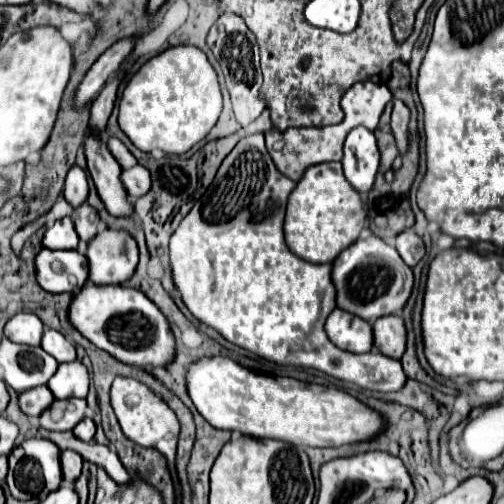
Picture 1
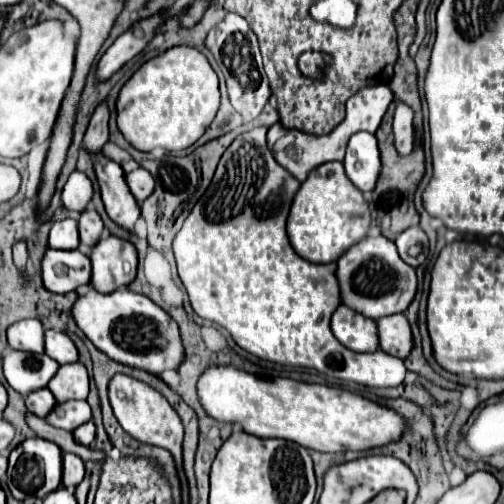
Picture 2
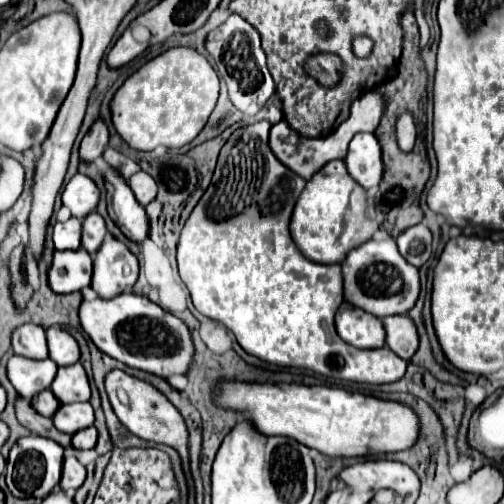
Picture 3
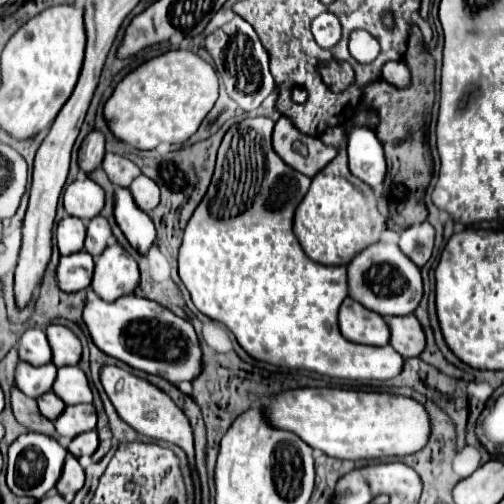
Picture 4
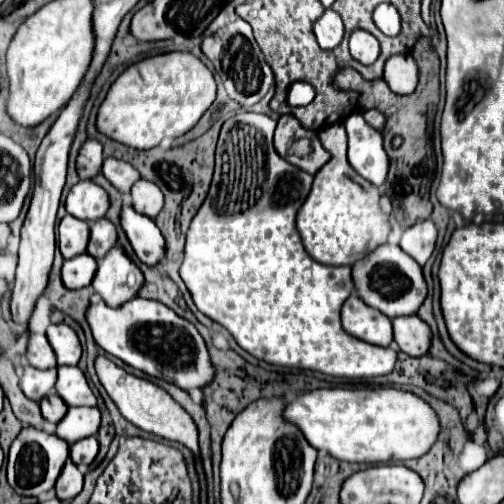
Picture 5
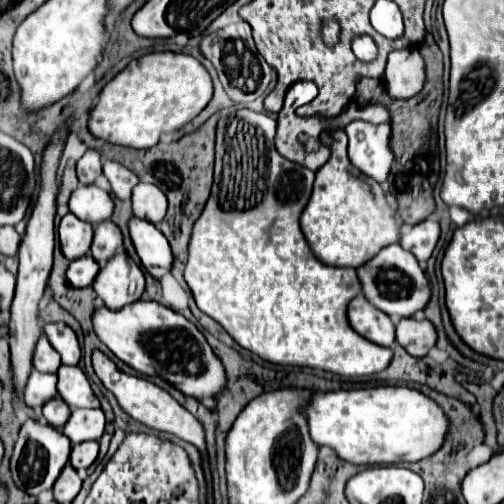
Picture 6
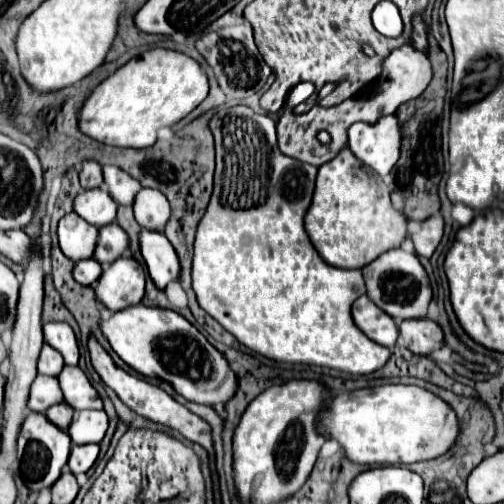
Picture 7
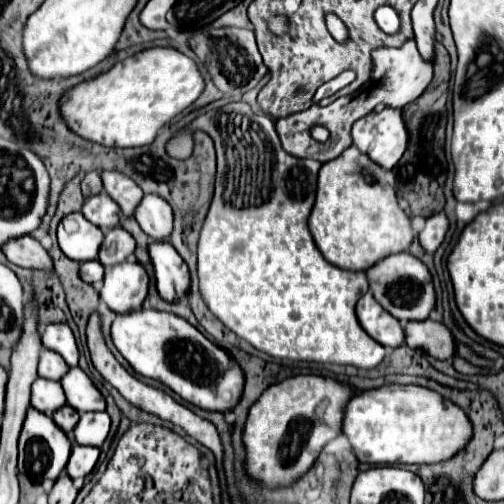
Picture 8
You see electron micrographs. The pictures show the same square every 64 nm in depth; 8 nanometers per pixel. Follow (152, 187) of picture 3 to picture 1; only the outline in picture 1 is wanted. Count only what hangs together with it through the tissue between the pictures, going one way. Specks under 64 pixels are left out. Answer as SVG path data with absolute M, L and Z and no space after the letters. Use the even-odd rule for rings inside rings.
M140 164L122 170L120 178L130 196L142 196L150 190L150 172Z

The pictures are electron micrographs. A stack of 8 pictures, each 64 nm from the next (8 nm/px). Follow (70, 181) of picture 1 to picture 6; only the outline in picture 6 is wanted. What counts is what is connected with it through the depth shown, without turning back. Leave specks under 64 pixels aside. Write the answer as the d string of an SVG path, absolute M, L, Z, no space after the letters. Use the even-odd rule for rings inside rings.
M80 184L72 196L70 196L70 212L74 216L78 216L84 222L90 224L98 224L100 220L106 220L112 216L114 210L114 202L110 198L110 194L102 188L98 188L96 184Z

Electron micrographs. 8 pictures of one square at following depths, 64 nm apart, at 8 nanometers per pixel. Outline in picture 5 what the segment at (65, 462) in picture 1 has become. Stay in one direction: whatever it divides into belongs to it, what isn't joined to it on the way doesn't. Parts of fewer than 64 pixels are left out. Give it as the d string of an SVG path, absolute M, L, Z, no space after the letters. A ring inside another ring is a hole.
M68 458L64 464L64 472L60 474L60 480L56 480L56 496L62 502L70 502L76 494L80 494L84 484L84 476L78 470L78 466Z

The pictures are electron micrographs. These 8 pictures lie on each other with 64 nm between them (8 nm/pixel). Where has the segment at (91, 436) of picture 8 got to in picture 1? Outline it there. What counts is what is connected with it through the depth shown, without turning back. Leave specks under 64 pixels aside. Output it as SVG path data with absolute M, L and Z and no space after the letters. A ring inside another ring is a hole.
M66 398L54 400L38 418L40 428L48 432L66 432L72 430L86 416L86 400Z

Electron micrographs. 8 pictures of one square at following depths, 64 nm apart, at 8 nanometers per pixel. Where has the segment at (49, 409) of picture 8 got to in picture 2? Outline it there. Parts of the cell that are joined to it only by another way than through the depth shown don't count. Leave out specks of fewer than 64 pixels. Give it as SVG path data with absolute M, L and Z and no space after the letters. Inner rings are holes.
M8 350L2 356L4 376L22 396L46 386L56 374L58 366L60 364L46 354L32 354L24 350Z

